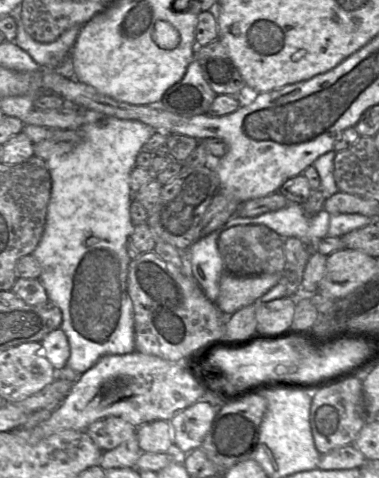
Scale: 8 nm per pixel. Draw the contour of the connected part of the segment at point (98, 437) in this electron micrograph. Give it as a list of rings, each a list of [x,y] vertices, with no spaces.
[[[109,416],[95,421],[85,430],[96,446],[102,451],[118,447],[131,437],[137,436],[137,429],[122,418]]]

